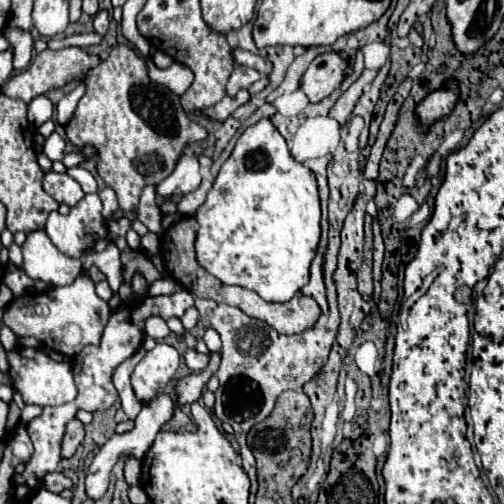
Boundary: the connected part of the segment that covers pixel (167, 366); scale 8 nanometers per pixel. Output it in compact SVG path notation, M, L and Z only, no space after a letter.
M159 342L153 350L145 354L145 358L131 372L131 386L135 388L135 396L141 404L151 402L161 388L165 388L179 366L179 352Z

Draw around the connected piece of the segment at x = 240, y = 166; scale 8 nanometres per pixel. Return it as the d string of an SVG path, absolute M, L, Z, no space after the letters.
M263 118L239 136L231 156L221 166L205 204L195 212L195 220L199 224L195 240L197 262L223 284L249 288L265 302L287 302L309 282L309 266L321 234L317 182L309 168L291 158L285 138L271 120Z

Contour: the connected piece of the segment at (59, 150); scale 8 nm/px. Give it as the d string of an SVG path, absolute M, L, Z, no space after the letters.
M53 132L47 140L45 140L45 146L43 146L43 152L47 154L47 158L49 160L61 160L63 156L65 156L65 142L63 142L63 138L57 134L57 132Z

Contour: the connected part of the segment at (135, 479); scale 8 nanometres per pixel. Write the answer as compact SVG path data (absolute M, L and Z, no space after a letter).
M127 460L125 462L125 480L129 486L139 484L139 476L141 476L141 460Z

